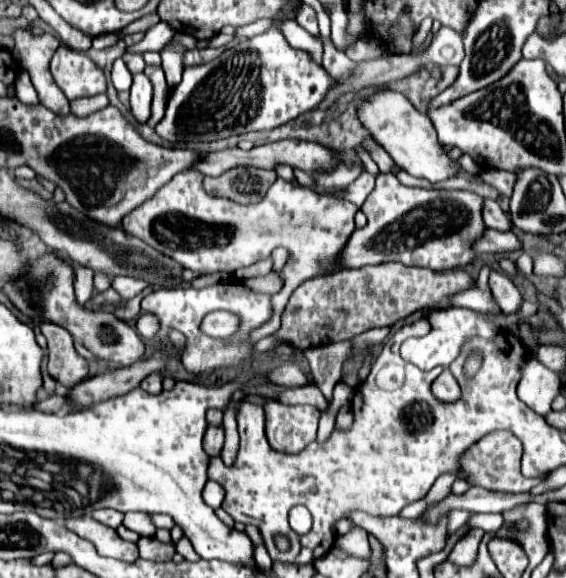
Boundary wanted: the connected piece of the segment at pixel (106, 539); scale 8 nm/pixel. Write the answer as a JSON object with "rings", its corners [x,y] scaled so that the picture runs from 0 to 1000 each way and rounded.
{"rings":[[[143,893],[143,896],[125,896],[118,900],[122,917],[140,924],[143,931],[157,934],[168,941],[171,955],[189,965],[207,965],[217,972],[239,972],[246,965],[246,952],[235,938],[217,934],[203,913],[193,913],[161,893]]]}

